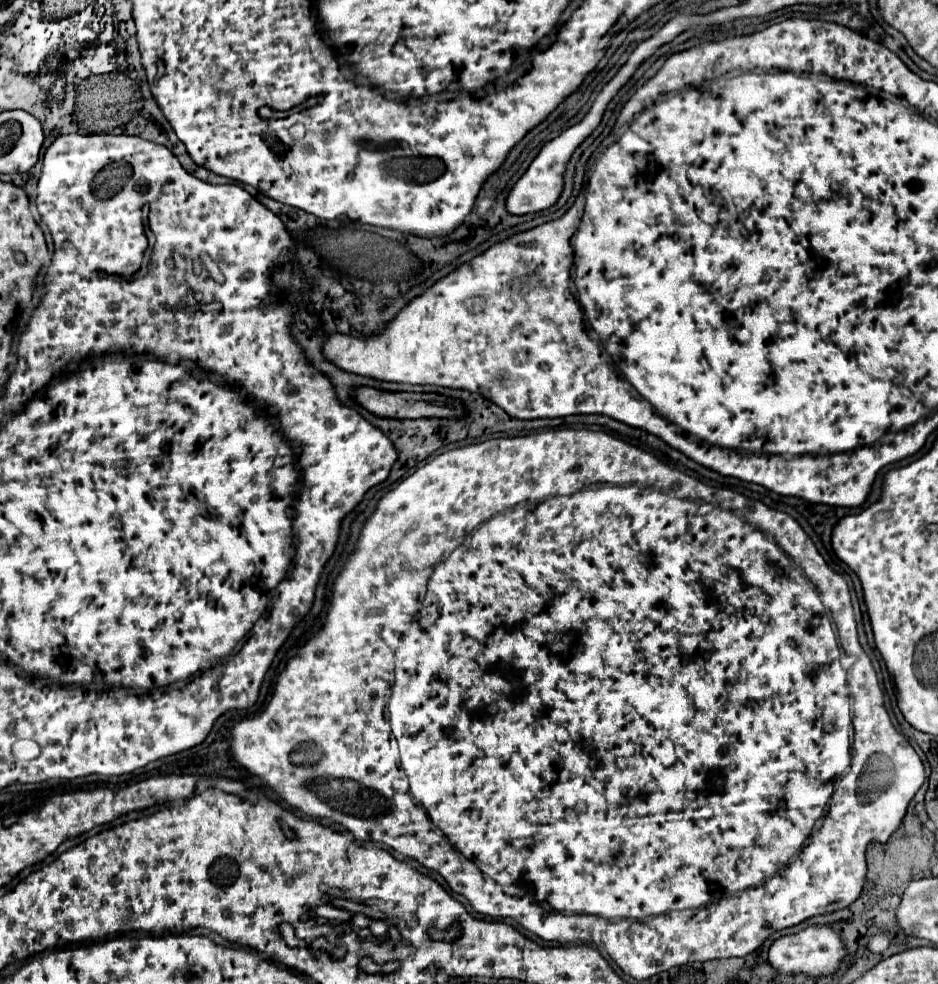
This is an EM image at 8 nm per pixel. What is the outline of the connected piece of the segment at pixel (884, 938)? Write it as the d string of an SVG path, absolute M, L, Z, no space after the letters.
M885 932L875 934L875 936L871 938L871 942L869 942L869 950L871 950L871 952L883 952L887 946L889 946L889 936L887 936Z

